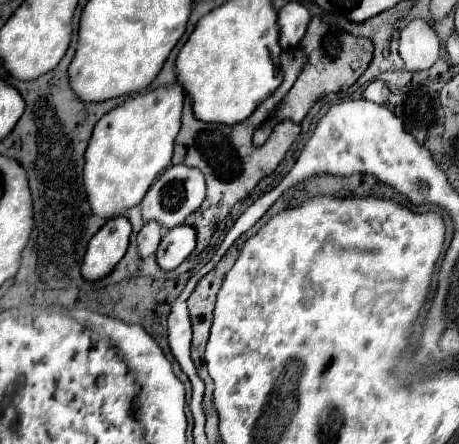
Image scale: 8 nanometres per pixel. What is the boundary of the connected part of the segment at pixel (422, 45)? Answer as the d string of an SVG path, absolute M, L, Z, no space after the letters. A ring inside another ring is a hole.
M416 18L400 34L400 56L410 72L426 70L438 60L440 38L430 22Z

